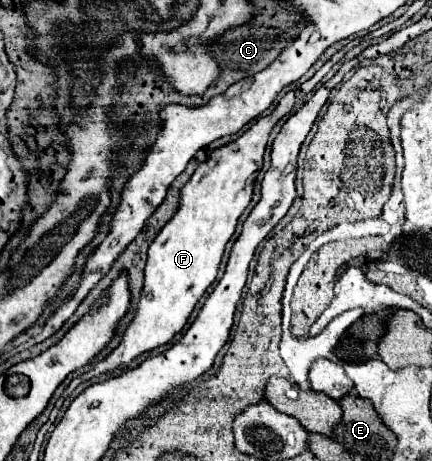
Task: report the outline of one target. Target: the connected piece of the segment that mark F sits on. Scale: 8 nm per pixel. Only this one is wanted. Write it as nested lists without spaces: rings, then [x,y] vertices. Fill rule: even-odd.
[[[300,89],[288,91],[270,115],[260,117],[236,141],[230,141],[228,145],[216,149],[208,161],[198,165],[190,181],[182,187],[180,207],[176,215],[162,227],[148,249],[146,281],[138,309],[122,337],[122,343],[140,345],[138,355],[148,349],[160,347],[160,343],[168,343],[176,333],[180,333],[196,303],[214,283],[226,243],[234,235],[240,215],[252,201],[254,183],[264,163],[268,137],[274,125],[292,111],[298,93]],[[214,157],[218,157],[218,163],[212,163]]]

